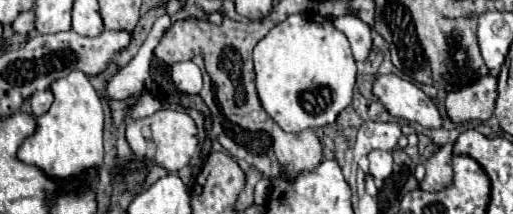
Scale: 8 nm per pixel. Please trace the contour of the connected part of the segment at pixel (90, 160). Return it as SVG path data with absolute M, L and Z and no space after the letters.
M76 70L60 80L50 84L50 92L54 94L52 108L36 118L38 130L26 138L22 148L18 150L18 158L26 164L34 164L42 168L48 176L54 178L70 178L80 176L88 168L102 166L102 130L104 130L104 108L94 90L88 82L84 72Z

